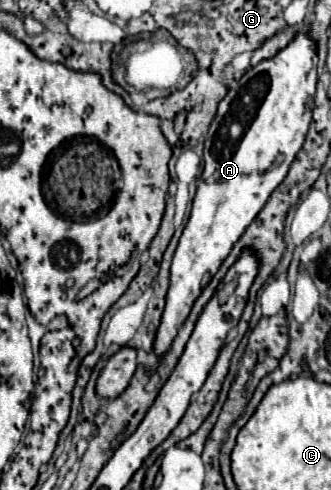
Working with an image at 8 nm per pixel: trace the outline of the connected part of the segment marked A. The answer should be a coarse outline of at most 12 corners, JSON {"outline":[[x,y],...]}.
{"outline":[[299,34],[229,86],[171,264],[167,352],[311,124]]}

